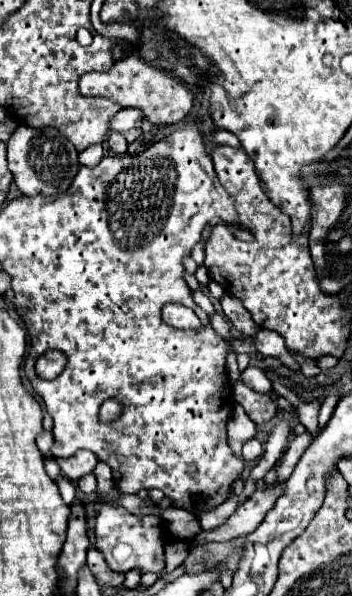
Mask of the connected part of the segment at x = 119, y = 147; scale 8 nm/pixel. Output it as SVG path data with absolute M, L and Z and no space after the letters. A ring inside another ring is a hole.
M110 133L110 137L108 137L108 145L110 145L110 149L114 151L114 153L126 153L126 147L128 147L128 143L126 143L126 139L124 139L124 135L122 133Z

